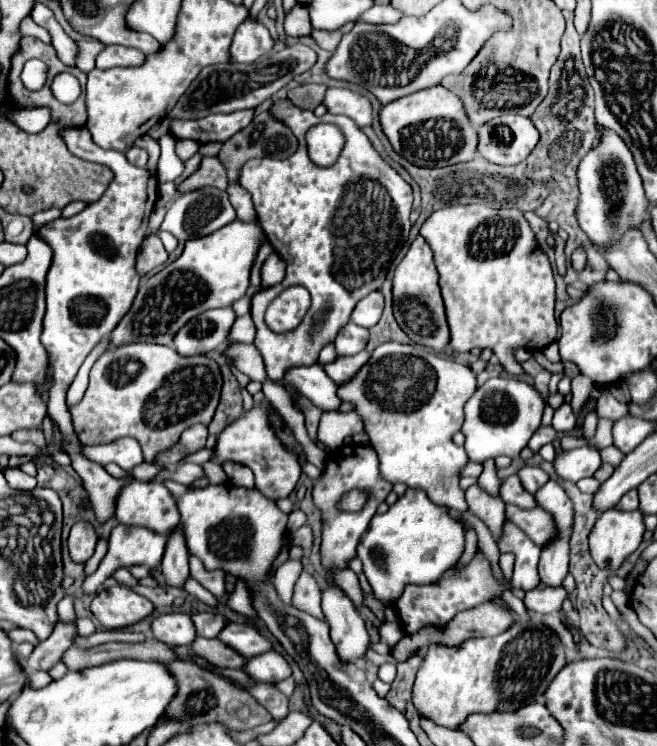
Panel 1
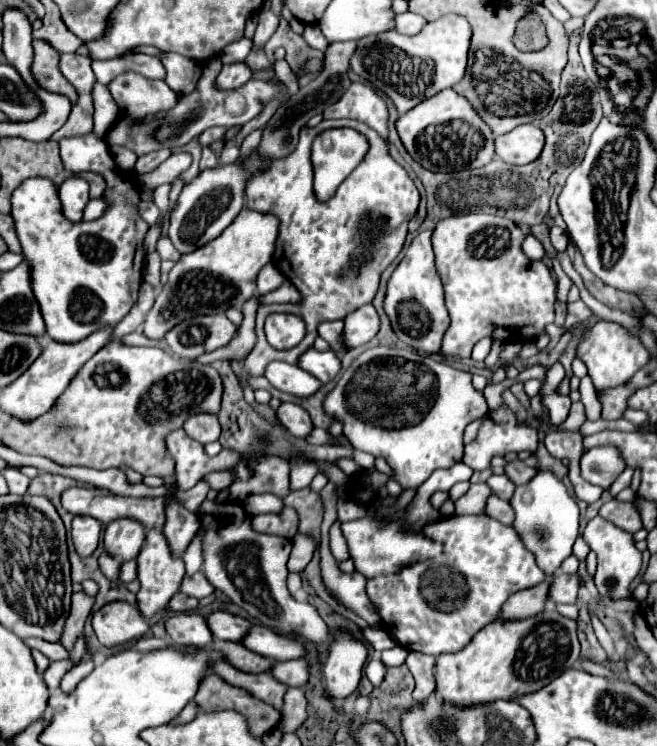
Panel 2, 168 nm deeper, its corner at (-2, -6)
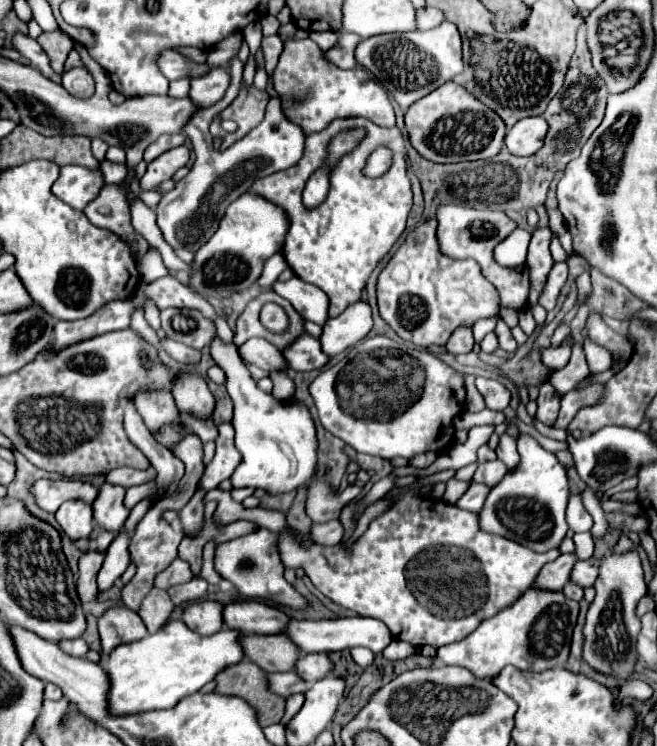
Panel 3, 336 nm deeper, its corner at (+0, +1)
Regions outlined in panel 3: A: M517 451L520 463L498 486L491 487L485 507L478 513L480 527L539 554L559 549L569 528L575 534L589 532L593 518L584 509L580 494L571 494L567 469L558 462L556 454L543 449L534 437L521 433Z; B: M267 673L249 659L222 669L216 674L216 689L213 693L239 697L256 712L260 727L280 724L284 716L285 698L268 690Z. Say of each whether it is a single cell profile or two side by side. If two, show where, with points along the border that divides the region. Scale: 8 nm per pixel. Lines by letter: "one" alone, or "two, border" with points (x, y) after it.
A: two, border (570, 493), (564, 513), (565, 521), (569, 527)
B: one

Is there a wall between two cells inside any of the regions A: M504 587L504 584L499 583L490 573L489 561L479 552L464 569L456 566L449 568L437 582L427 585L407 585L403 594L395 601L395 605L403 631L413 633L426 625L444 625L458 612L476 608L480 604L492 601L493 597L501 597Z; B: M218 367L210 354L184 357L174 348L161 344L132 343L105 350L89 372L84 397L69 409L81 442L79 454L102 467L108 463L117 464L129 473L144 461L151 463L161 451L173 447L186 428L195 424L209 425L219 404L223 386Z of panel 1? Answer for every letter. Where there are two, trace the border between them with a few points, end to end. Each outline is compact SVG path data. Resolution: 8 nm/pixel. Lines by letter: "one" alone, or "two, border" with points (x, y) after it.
A: one
B: two, border (81, 445), (106, 444), (115, 439), (129, 436), (137, 442), (145, 460)

